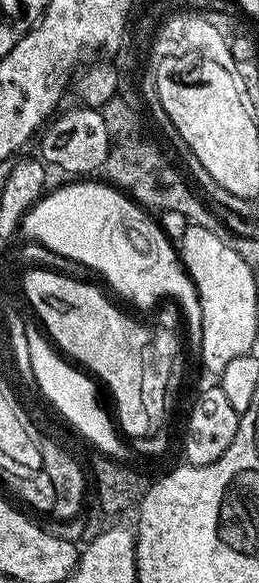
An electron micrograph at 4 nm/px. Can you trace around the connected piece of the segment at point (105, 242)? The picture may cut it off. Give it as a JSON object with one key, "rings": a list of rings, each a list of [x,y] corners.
{"rings":[[[106,182],[71,183],[75,184],[67,184],[56,192],[48,191],[43,199],[31,207],[21,225],[22,235],[27,235],[28,241],[43,244],[65,258],[97,270],[103,276],[106,287],[111,287],[117,295],[124,296],[131,304],[155,304],[166,296],[172,296],[179,303],[182,319],[191,316],[191,319],[185,322],[187,328],[193,324],[201,324],[201,302],[195,284],[179,259],[176,245],[167,239],[158,223],[154,219],[150,220],[147,217],[150,215],[130,196]]]}

